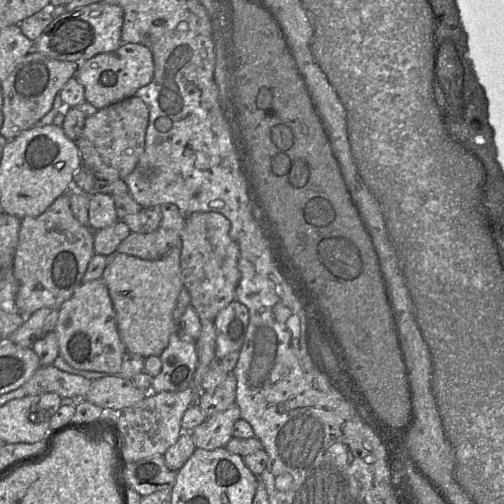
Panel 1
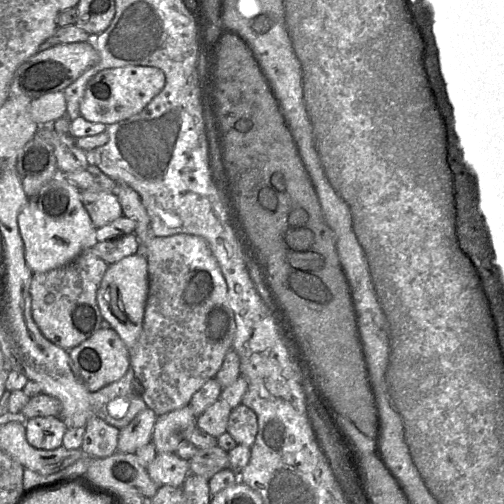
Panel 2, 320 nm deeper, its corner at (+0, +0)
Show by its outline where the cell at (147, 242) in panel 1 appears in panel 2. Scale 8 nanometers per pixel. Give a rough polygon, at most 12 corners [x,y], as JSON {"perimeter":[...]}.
{"perimeter":[[153,236],[130,368],[157,416],[189,405],[233,348],[206,241]]}

